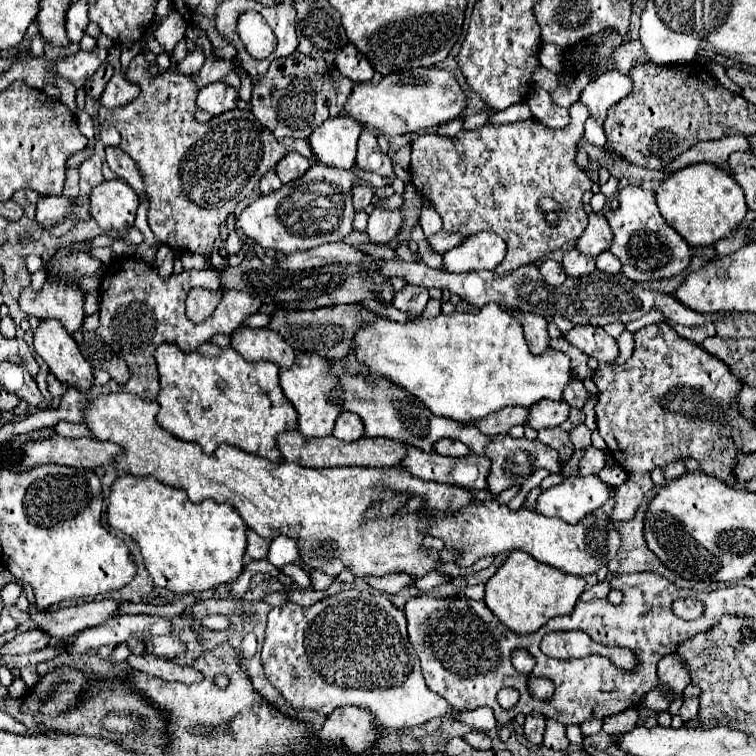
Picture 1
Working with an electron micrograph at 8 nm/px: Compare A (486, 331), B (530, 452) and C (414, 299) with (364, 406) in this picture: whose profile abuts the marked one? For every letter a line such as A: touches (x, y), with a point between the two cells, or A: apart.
A: touches (417, 398)
B: touches (486, 446)
C: apart

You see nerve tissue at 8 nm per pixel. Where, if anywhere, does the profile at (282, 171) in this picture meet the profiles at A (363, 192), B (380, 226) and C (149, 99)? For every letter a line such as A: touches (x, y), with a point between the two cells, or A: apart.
A: apart
B: apart
C: touches (292, 152)

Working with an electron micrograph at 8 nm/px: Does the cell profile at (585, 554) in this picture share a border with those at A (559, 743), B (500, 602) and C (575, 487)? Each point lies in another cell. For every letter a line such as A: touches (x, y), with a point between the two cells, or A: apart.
A: apart
B: touches (544, 563)
C: touches (564, 519)

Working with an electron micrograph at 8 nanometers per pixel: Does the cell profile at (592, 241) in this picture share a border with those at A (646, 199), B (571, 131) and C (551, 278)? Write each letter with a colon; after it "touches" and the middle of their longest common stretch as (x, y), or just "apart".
A: touches (610, 228)
B: touches (582, 230)
C: apart

